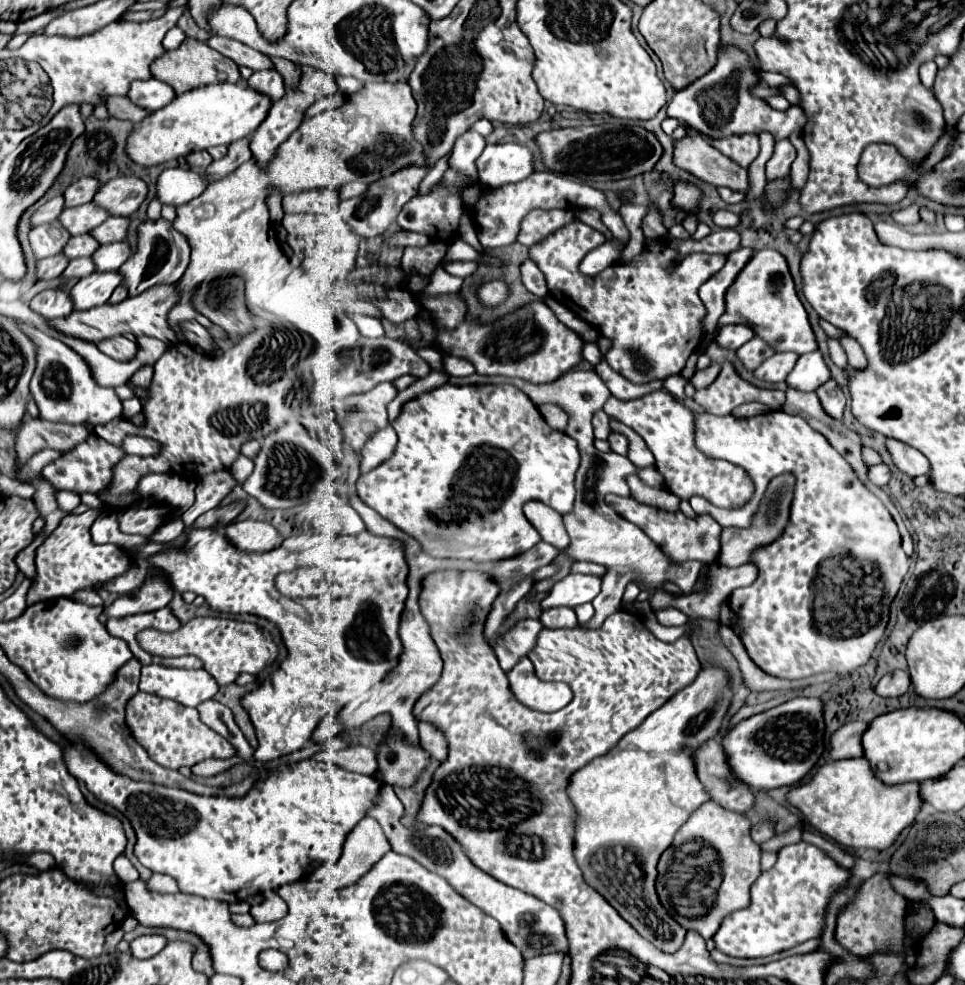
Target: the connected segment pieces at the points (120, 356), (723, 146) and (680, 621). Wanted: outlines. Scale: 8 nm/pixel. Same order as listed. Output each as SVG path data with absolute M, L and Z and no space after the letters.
M127 337L105 339L97 347L99 347L101 353L105 353L107 357L117 359L117 361L131 361L131 359L135 359L135 343L129 341Z
M743 135L743 137L727 137L721 141L711 141L723 155L739 163L741 167L749 167L749 163L759 155L759 137L757 135Z
M671 609L671 617L657 617L657 621L661 625L685 625L687 623L687 615L683 615L677 609Z

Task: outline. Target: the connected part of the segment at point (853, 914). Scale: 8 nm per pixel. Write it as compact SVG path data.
M873 875L861 883L857 895L847 903L837 915L835 941L853 955L871 955L871 953L899 953L903 949L903 917L907 913L907 899L897 895L887 881L887 875Z

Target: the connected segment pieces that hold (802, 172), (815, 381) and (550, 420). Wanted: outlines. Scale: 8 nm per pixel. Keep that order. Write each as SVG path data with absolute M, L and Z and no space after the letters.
M800 132L791 133L789 140L797 152L795 161L791 165L790 180L793 189L801 190L808 178L810 155Z
M819 351L801 355L793 371L787 375L787 387L799 389L799 391L817 391L821 383L829 381L829 369L821 357Z
M545 403L538 406L547 424L555 430L564 431L568 423L568 415L556 404Z

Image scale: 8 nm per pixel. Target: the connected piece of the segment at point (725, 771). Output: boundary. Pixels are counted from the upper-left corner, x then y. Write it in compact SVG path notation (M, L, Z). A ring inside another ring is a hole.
M707 739L701 743L701 747L693 751L693 761L697 767L697 777L701 779L705 791L709 791L711 801L737 813L743 813L753 805L753 791L731 775L723 747L717 739Z

